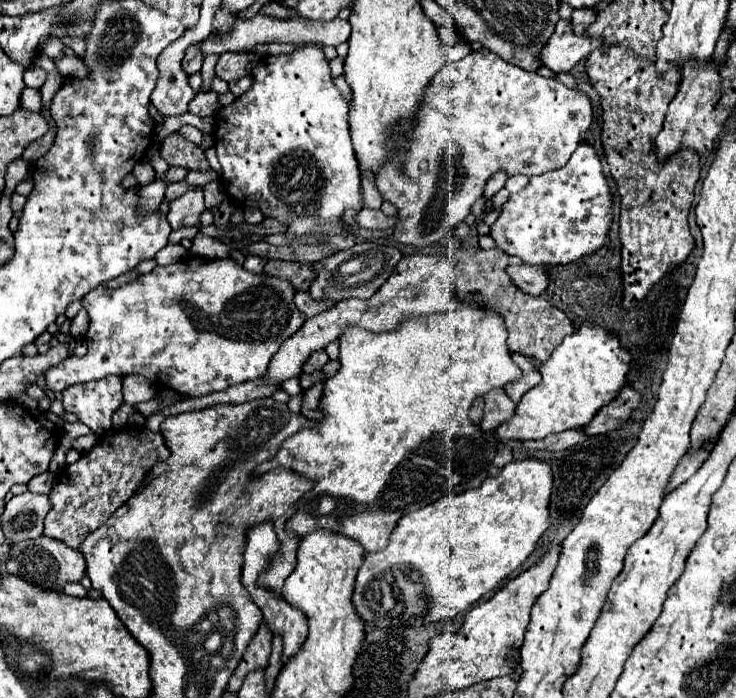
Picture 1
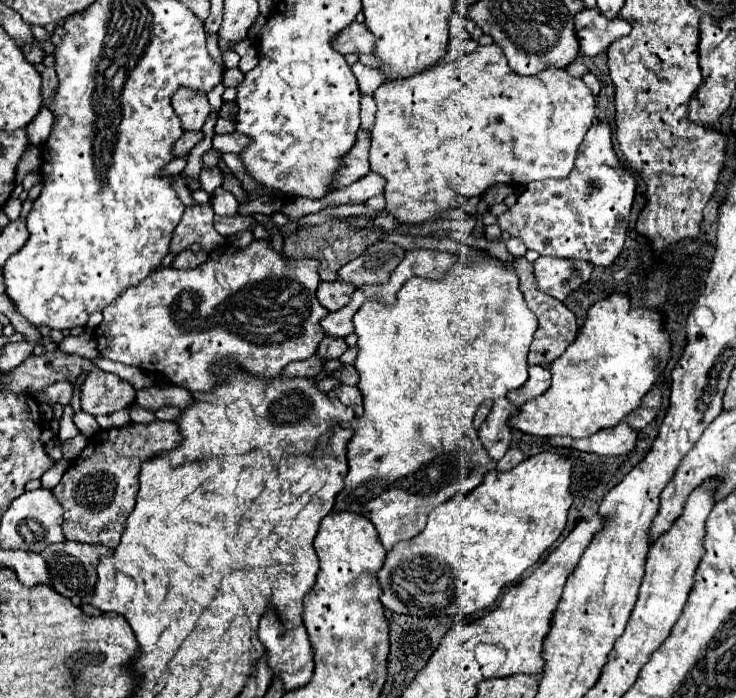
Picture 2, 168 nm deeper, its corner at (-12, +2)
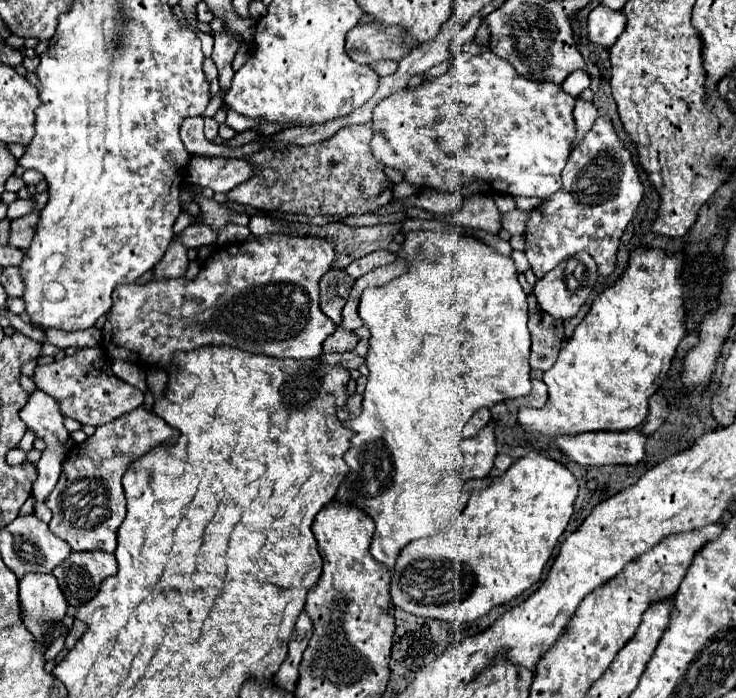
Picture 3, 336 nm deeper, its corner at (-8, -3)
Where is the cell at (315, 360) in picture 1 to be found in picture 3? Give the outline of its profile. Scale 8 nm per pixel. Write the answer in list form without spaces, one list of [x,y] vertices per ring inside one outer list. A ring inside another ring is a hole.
[[[338,327],[326,341],[324,341],[324,353],[344,353],[352,351],[358,345],[358,335],[354,331],[344,331],[344,327]]]

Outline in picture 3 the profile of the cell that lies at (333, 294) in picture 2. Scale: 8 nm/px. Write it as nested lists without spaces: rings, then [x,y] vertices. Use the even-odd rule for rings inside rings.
[[[344,269],[328,271],[320,281],[320,307],[336,325],[342,319],[342,307],[348,299],[352,285],[354,279]]]

